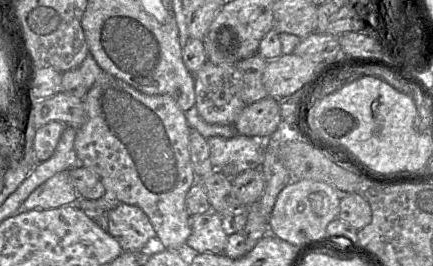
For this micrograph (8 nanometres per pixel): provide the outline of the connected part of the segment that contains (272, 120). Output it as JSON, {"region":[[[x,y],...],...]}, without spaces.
{"region":[[[268,96],[246,105],[237,116],[234,126],[240,135],[267,140],[282,127],[278,100]]]}

